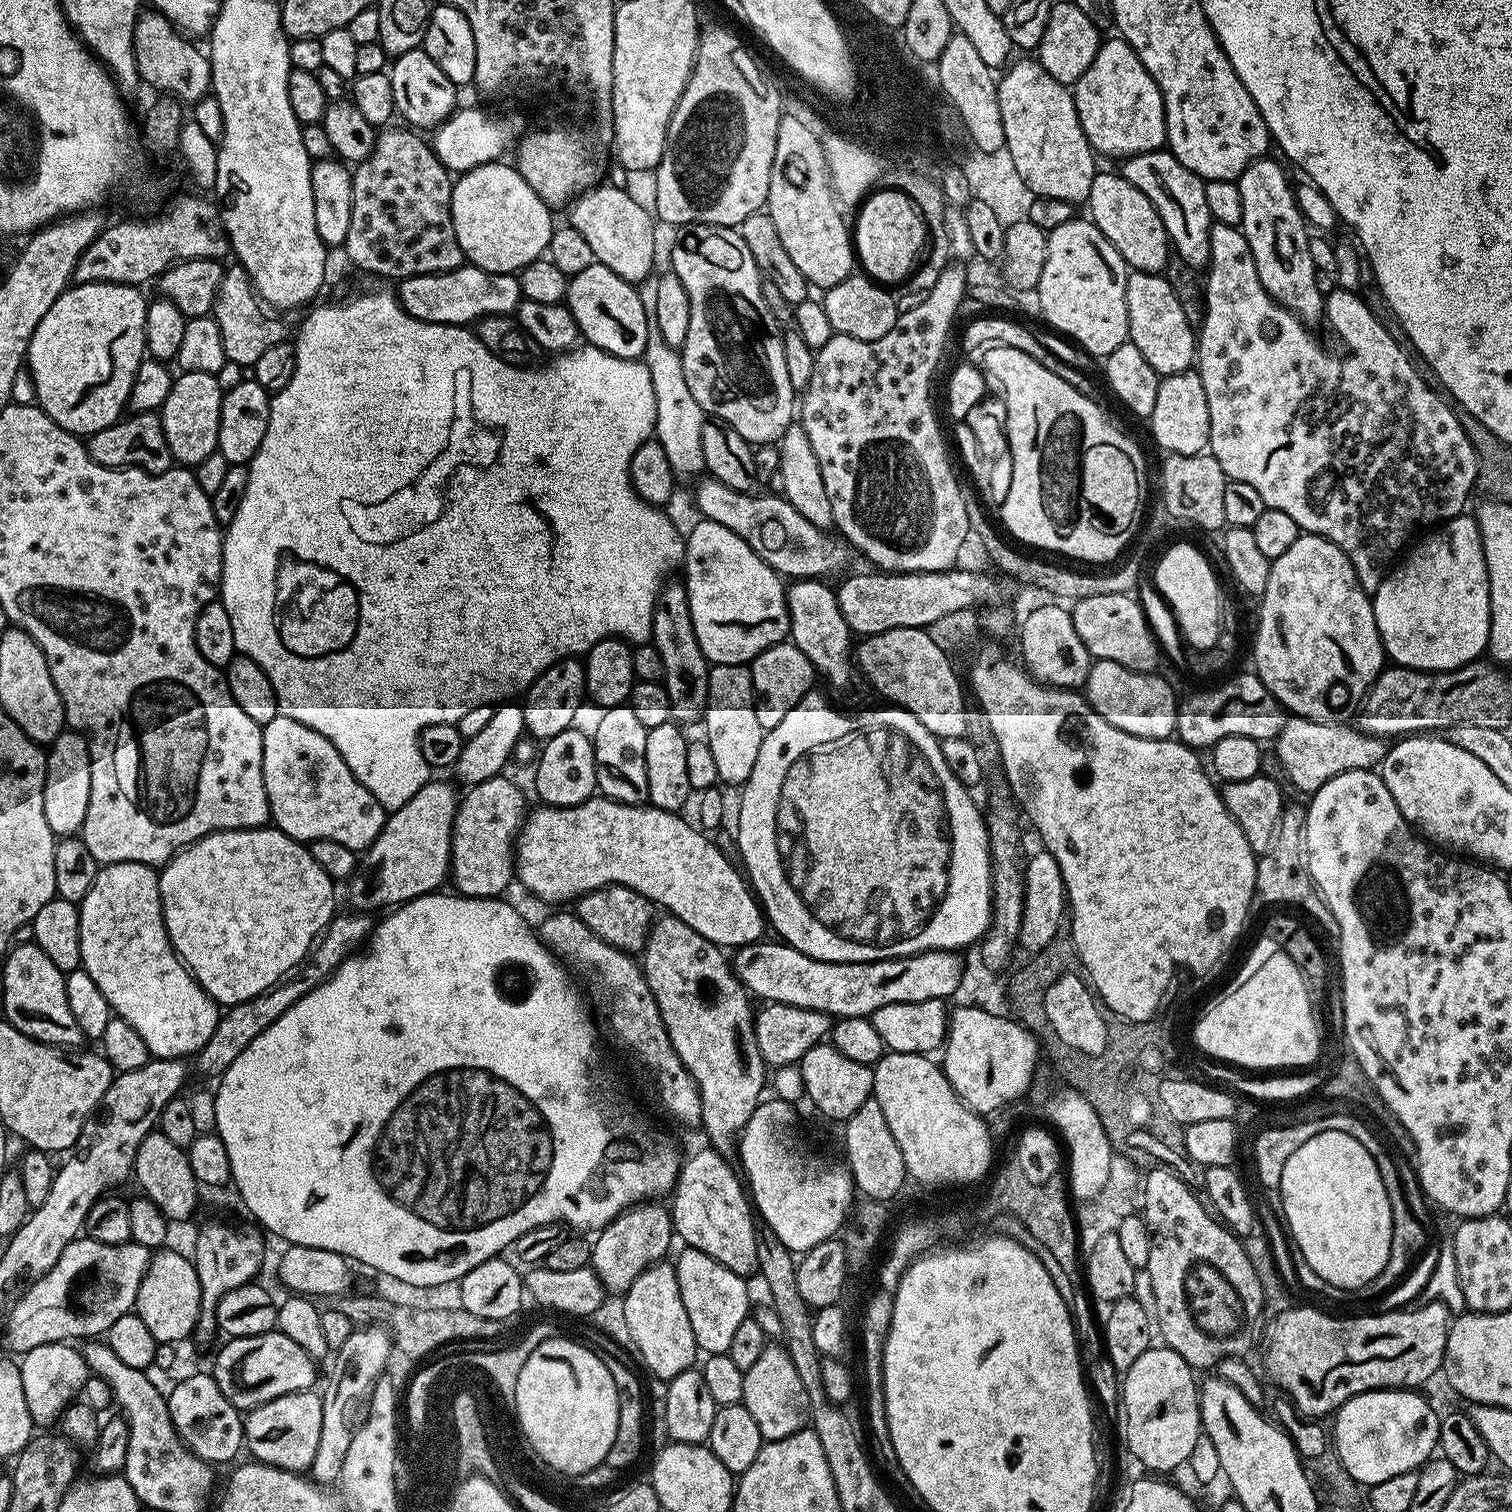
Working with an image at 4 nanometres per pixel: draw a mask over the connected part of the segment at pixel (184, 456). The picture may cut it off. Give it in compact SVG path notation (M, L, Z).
M180 372L173 379L172 389L159 414L163 429L166 430L166 442L170 446L170 454L177 465L198 465L202 462L202 458L210 458L210 454L217 451L218 426L224 394L225 391L219 388L219 383L211 372Z

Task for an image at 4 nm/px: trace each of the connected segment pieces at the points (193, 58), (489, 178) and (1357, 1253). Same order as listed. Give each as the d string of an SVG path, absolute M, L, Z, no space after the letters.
M155 10L141 11L140 17L134 26L134 58L138 62L138 74L145 85L157 88L156 92L174 96L185 105L195 105L197 100L204 99L209 95L212 87L212 64L208 61L207 55L203 51L199 52L187 35L181 33L176 25L160 12Z
M511 163L483 164L463 173L452 185L452 221L454 234L467 263L487 272L519 273L530 262L541 259L547 253L548 243L554 231L553 213L547 204L530 190L526 178Z
M1327 1130L1326 1133L1314 1134L1310 1142L1302 1142L1302 1146L1298 1146L1294 1154L1290 1154L1286 1167L1282 1169L1278 1195L1281 1204L1279 1207L1282 1209L1287 1231L1298 1249L1299 1259L1305 1260L1310 1270L1314 1270L1314 1274L1318 1274L1318 1278L1322 1278L1329 1289L1364 1290L1371 1280L1382 1274L1390 1258L1392 1245L1390 1198L1386 1194L1386 1186L1382 1182L1376 1159L1357 1138L1338 1130Z

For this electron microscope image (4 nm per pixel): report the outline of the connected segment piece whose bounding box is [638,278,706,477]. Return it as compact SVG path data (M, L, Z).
M649 278L639 285L642 298L642 310L646 313L647 344L643 354L643 361L651 374L654 385L656 430L654 433L670 459L671 468L678 476L690 476L705 471L705 459L702 458L702 426L706 414L690 393L686 383L684 367L682 366L680 352L669 346L662 334L659 333L658 318L655 308L658 295L658 286L655 279Z

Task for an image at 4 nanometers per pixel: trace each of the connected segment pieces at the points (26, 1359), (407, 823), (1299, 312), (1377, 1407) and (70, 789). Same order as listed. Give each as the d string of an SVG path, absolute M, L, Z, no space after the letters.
M68 1342L34 1346L34 1350L23 1353L19 1361L22 1374L22 1391L26 1393L26 1406L34 1417L37 1429L48 1430L64 1415L69 1404L83 1393L84 1384L89 1378L88 1364L79 1347Z
M429 782L410 798L402 807L395 809L385 819L384 828L378 834L378 838L369 846L362 856L362 863L358 868L358 876L364 879L364 889L352 896L353 909L372 910L368 908L384 907L384 910L393 906L405 904L419 896L427 896L429 892L437 891L443 880L450 876L452 863L452 823L456 821L458 807L458 792L455 792L448 784L435 784Z
M1268 159L1255 160L1239 178L1238 183L1242 194L1240 224L1246 242L1250 246L1250 254L1254 254L1254 266L1258 266L1258 278L1262 278L1262 286L1282 307L1300 317L1305 325L1312 326L1319 316L1321 319L1325 315L1326 298L1318 290L1318 282L1314 282L1314 274L1317 271L1308 249L1310 232L1306 227L1304 215L1296 206L1294 188L1291 183L1288 185L1288 176L1284 173L1283 166L1276 160Z
M1416 1390L1363 1392L1347 1400L1335 1413L1334 1445L1341 1465L1360 1486L1386 1482L1394 1474L1419 1469L1437 1451L1441 1417L1420 1394Z
M65 730L52 741L46 752L48 769L44 783L46 822L57 838L72 838L83 829L86 806L90 802L90 766L87 739L79 731Z

